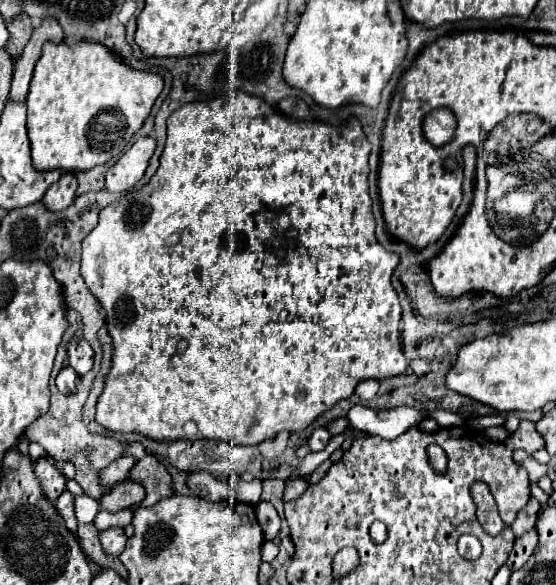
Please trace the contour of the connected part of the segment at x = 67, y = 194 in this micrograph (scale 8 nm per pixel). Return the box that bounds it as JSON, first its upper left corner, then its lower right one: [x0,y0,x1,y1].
[44,174,78,212]

